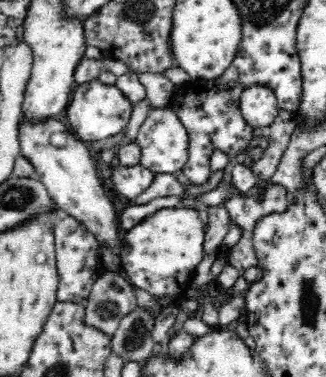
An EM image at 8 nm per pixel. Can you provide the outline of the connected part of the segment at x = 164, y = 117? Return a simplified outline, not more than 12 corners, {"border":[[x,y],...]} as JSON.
{"border":[[153,108],[137,133],[140,165],[176,174],[190,138],[176,110]]}

